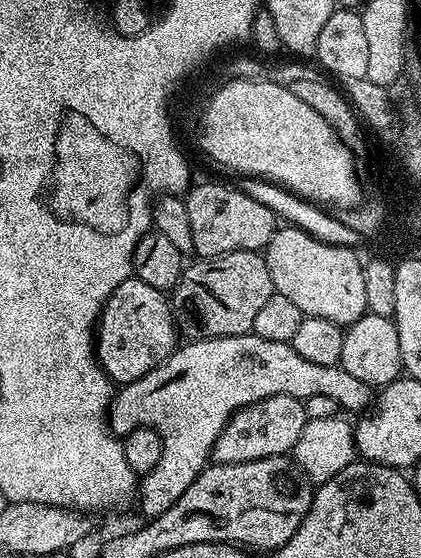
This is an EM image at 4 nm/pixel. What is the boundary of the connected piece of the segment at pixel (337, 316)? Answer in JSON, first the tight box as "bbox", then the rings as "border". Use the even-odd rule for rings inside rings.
{"bbox":[263,227,368,327],"border":[[[295,227],[277,228],[267,249],[263,250],[270,267],[273,290],[291,299],[305,317],[321,317],[345,327],[353,325],[368,312],[364,265],[355,248],[334,246]]]}

